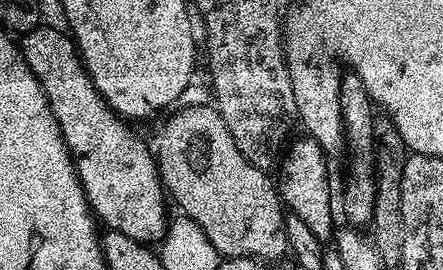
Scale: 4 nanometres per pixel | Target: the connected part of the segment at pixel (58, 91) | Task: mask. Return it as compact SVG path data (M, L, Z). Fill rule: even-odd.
M37 27L32 30L31 33L25 33L22 37L22 52L26 63L30 67L30 71L40 81L42 91L48 96L48 102L50 103L50 111L56 113L58 119L58 127L62 131L64 136L64 142L66 147L72 152L72 160L76 162L76 173L80 176L80 183L84 188L84 194L88 200L88 206L94 210L95 216L102 219L111 227L115 232L128 233L130 239L135 241L142 241L145 243L156 243L161 240L162 234L168 229L168 222L170 220L170 214L166 210L160 209L160 193L162 197L162 186L160 184L160 170L154 167L154 157L151 152L144 153L144 141L140 137L128 137L128 133L124 129L120 129L122 125L122 119L117 116L116 113L112 112L112 109L108 105L104 104L104 100L96 92L94 83L88 80L88 72L86 67L80 60L80 51L74 47L74 41L67 32L55 33L52 29L44 29L45 27Z

